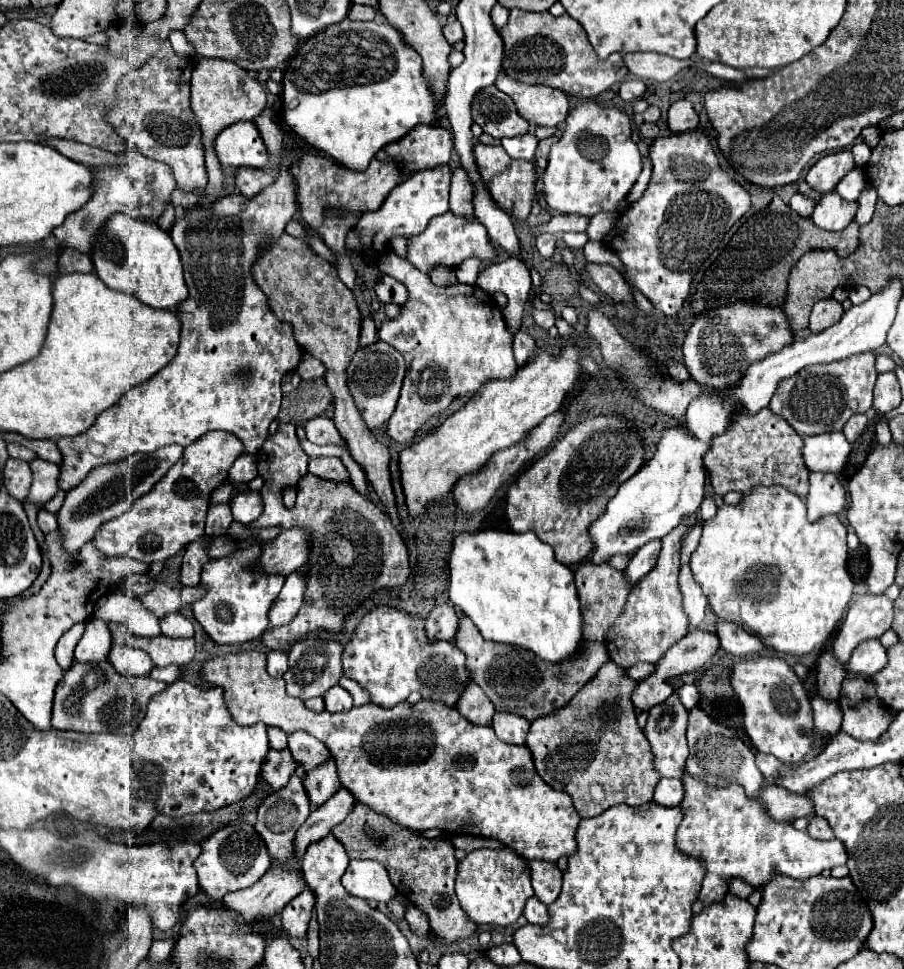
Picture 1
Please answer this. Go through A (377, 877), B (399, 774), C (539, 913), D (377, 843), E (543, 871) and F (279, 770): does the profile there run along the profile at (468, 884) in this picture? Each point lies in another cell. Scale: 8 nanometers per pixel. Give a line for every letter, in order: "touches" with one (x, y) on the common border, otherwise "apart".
A: apart
B: touches (515, 851)
C: touches (525, 904)
D: touches (458, 899)
E: touches (529, 875)
F: apart

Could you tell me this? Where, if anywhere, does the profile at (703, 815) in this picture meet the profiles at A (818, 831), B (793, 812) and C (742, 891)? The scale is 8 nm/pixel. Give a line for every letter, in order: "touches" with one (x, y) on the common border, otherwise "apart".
A: touches (818, 839)
B: touches (769, 814)
C: touches (742, 880)

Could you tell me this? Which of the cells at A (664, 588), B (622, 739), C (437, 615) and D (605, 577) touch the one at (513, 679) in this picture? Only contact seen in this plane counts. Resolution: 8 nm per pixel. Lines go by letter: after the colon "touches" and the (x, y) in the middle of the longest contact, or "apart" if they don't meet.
A: touches (607, 650)
B: touches (573, 696)
C: touches (457, 627)
D: touches (593, 640)

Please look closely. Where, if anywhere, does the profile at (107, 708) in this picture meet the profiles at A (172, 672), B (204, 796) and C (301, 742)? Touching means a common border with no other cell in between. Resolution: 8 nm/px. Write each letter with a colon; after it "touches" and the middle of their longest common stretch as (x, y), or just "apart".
A: touches (157, 680)
B: touches (146, 707)
C: apart

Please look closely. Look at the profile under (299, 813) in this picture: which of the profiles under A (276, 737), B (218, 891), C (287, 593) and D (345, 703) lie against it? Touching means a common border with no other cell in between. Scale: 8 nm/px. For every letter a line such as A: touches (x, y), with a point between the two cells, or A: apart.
A: apart
B: touches (262, 839)
C: apart
D: apart

